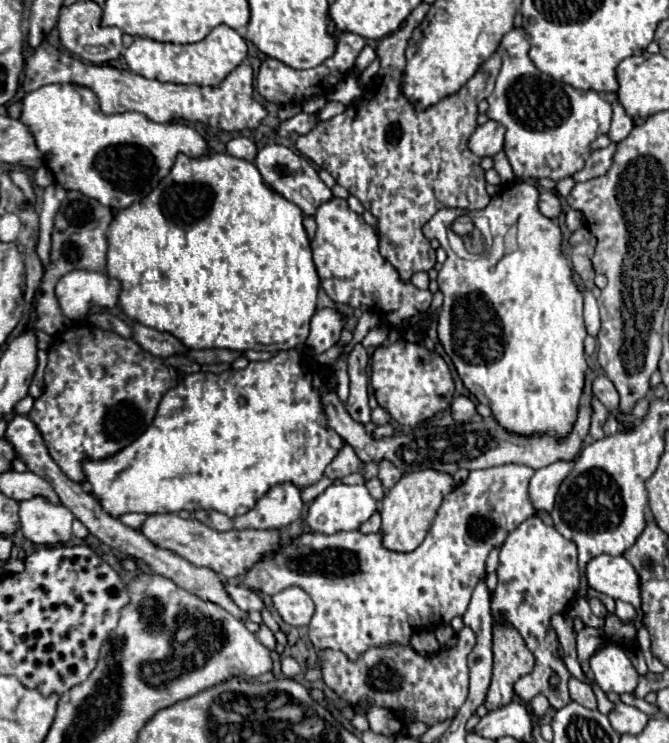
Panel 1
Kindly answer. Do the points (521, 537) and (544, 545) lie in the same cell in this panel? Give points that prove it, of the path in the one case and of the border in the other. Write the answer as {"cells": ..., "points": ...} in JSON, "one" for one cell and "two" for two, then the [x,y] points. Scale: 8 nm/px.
{"cells":"one","points":[[540,539]]}

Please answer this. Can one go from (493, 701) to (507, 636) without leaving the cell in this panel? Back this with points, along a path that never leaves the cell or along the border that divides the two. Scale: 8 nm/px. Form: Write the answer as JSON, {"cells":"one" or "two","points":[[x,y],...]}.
{"cells":"one","points":[[495,684],[507,660]]}

